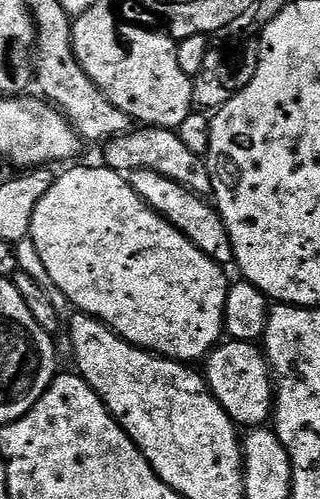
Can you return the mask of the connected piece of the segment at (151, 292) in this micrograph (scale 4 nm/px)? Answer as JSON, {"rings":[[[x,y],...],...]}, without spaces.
{"rings":[[[107,166],[100,168],[72,168],[69,172],[64,172],[53,179],[50,190],[38,202],[38,206],[32,215],[32,227],[30,229],[30,239],[46,272],[52,279],[52,286],[65,295],[67,303],[73,308],[81,308],[85,317],[101,320],[108,325],[112,331],[118,333],[123,340],[130,342],[135,348],[144,348],[147,352],[158,356],[167,356],[170,360],[181,362],[203,361],[211,353],[212,349],[221,343],[225,335],[224,330],[224,306],[228,297],[230,280],[224,277],[225,269],[210,259],[202,250],[198,250],[189,240],[180,233],[177,228],[168,223],[164,217],[157,215],[152,208],[145,204],[144,200],[128,185],[127,179],[121,173],[112,171]]]}

